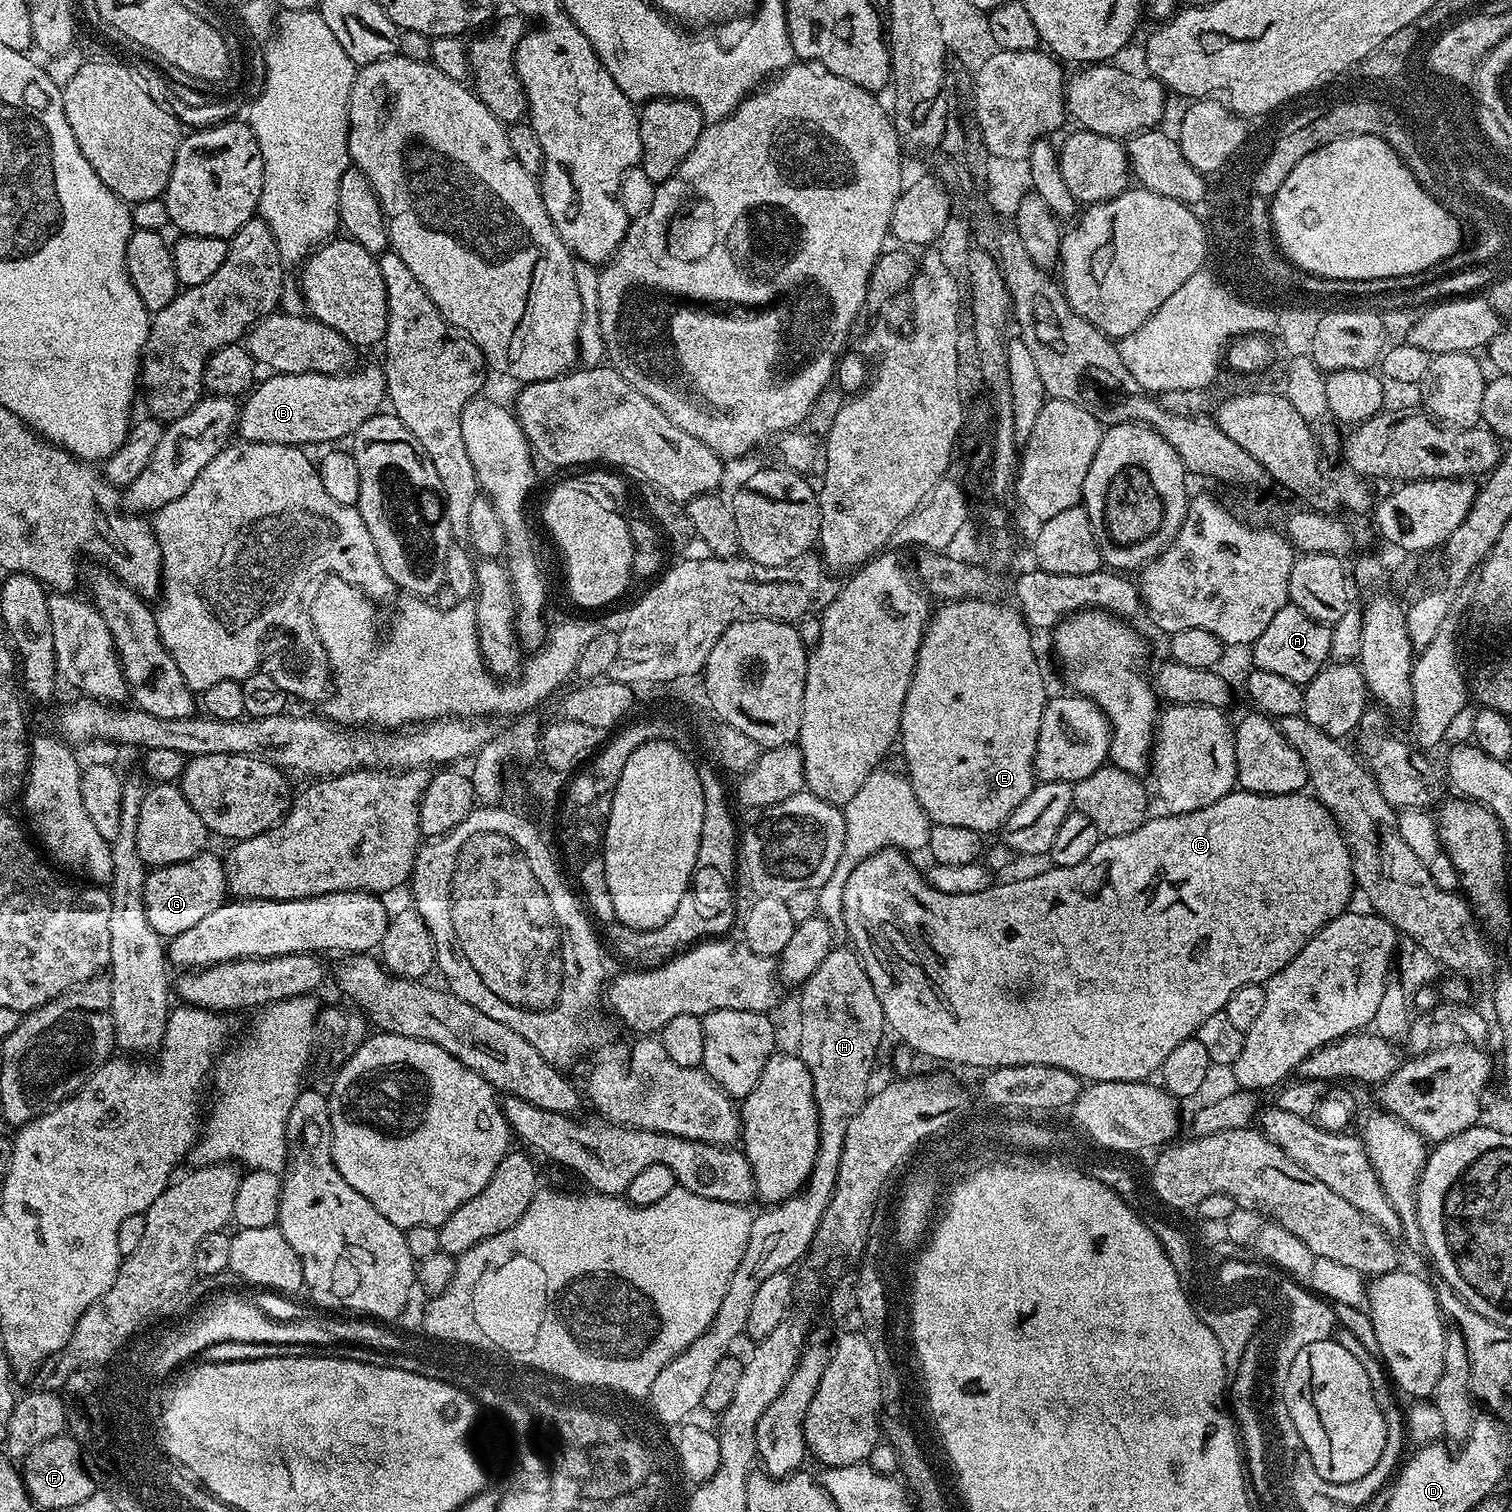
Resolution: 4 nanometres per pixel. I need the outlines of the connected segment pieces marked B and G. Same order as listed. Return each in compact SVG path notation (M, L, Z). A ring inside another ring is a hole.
M379 363L368 364L361 372L345 370L335 376L307 372L306 374L279 374L269 375L269 380L261 379L247 393L246 399L240 408L238 421L238 436L241 441L266 442L267 444L294 444L309 446L308 444L328 444L340 442L340 439L351 437L352 433L362 426L370 417L381 411L380 403L386 400L384 387L384 370Z
M205 850L186 862L149 871L144 887L146 918L150 918L150 926L154 926L159 936L171 938L190 930L190 926L206 918L206 914L218 910L218 906L226 903L228 895L224 860L216 857L212 850Z

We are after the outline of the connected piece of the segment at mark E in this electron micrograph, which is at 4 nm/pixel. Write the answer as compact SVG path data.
M981 598L979 600L954 600L951 602L944 602L939 605L940 609L931 613L928 627L924 630L924 637L920 643L920 649L918 650L918 658L916 659L916 665L914 666L914 674L910 678L910 690L906 690L906 702L902 706L902 718L900 719L900 735L898 737L898 748L904 751L904 760L908 763L908 769L906 769L906 775L910 783L912 783L912 789L914 794L918 798L918 802L922 806L922 810L926 810L928 819L933 824L941 824L942 826L966 826L966 830L974 830L981 834L989 834L988 832L995 833L1006 822L1006 818L1010 818L1010 814L1014 814L1014 810L1018 810L1018 806L1022 806L1022 802L1026 802L1026 798L1032 789L1036 787L1038 781L1036 779L1036 771L1032 763L1034 762L1034 752L1038 746L1038 726L1042 726L1042 714L1044 713L1044 707L1048 705L1050 699L1050 692L1044 689L1044 672L1040 669L1040 664L1036 661L1036 652L1032 649L1032 636L1028 624L1024 621L1024 617L1020 615L1019 611L1015 607L1009 606L1007 608L1004 604L995 604L995 599Z

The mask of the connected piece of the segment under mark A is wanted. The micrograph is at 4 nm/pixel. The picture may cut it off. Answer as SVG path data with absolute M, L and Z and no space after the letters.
M1292 603L1285 604L1278 614L1258 634L1255 644L1251 645L1252 664L1262 670L1271 670L1282 678L1290 678L1290 682L1306 685L1314 679L1332 656L1332 629L1329 625L1320 624L1310 614L1298 610Z

